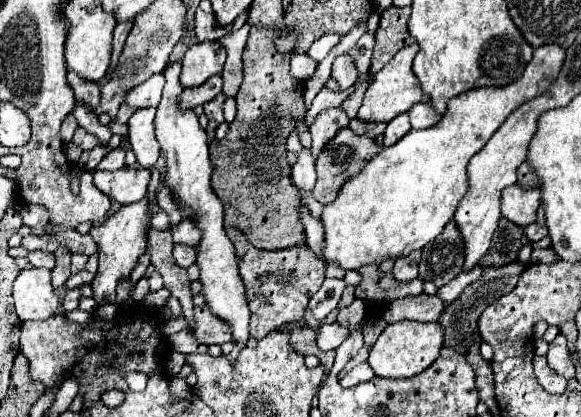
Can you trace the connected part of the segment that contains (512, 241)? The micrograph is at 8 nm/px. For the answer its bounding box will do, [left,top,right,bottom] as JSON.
[479,217,523,267]

